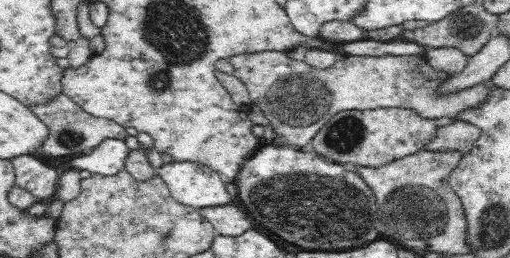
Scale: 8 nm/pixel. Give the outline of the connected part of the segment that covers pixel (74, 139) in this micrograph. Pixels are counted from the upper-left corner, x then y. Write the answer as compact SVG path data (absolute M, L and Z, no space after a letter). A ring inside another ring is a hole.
M64 91L44 104L30 106L29 108L38 119L44 122L48 130L46 139L40 145L44 157L38 155L36 159L39 158L42 163L54 167L59 175L71 168L70 163L72 163L72 159L75 159L75 157L70 155L74 155L74 153L88 154L97 145L100 145L103 139L116 138L123 140L130 132L123 125L118 125L114 120L94 117L90 113L85 112L84 108L80 108L80 105L72 102L72 99L66 96ZM47 156L55 158L47 158Z

